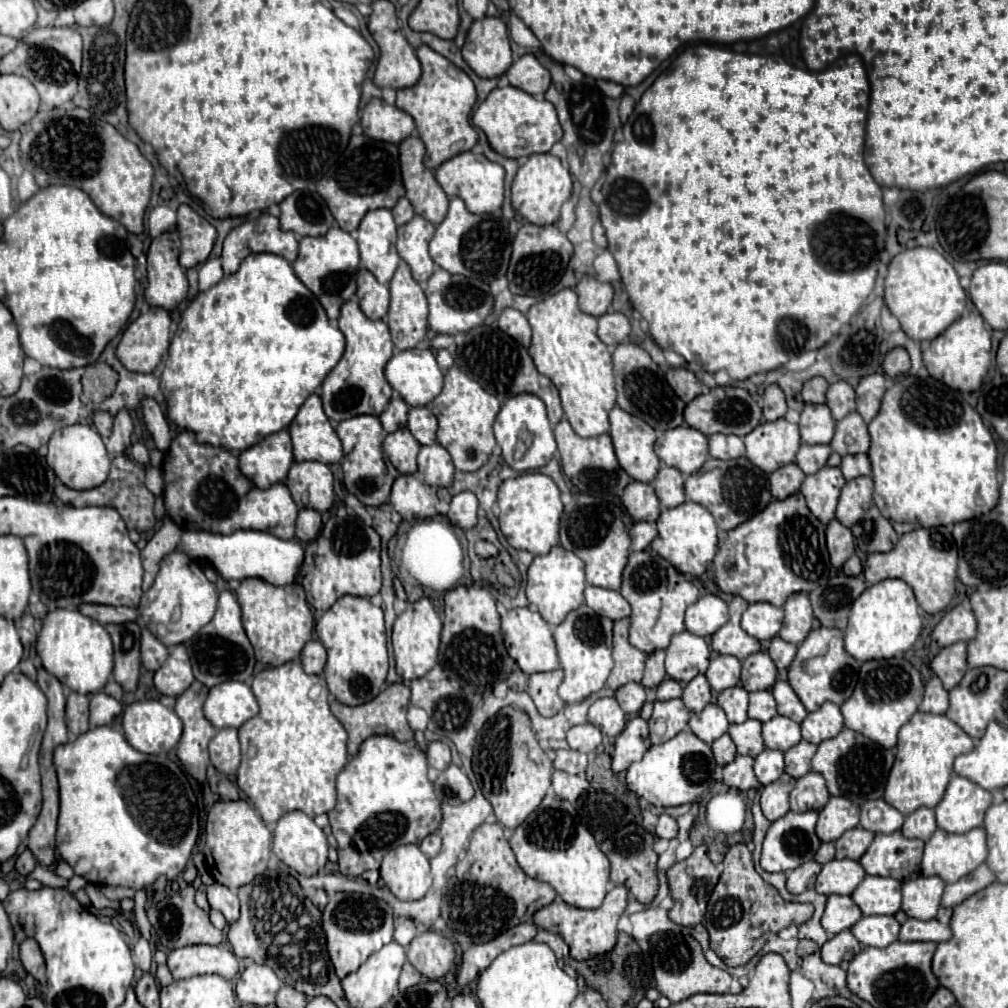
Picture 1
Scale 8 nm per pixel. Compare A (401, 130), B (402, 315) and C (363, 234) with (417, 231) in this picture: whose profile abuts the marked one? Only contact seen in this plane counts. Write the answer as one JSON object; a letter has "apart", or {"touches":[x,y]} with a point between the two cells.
{"A":"apart","B":{"touches":[413,277]},"C":{"touches":[395,243]}}

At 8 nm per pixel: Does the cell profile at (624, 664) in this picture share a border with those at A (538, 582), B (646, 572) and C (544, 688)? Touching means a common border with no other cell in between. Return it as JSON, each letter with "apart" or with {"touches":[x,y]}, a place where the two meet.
{"A":"apart","B":{"touches":[629,640]},"C":"apart"}

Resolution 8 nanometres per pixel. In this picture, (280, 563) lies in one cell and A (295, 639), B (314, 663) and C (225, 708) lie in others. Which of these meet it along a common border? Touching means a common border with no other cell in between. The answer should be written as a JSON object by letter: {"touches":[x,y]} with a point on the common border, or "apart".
{"A":{"touches":[266,581]},"B":"apart","C":"apart"}

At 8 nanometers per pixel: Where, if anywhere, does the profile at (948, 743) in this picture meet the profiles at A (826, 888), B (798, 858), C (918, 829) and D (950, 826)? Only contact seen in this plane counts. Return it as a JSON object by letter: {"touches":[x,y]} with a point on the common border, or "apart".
{"A":"apart","B":"apart","C":{"touches":[919,807]},"D":{"touches":[945,788]}}

